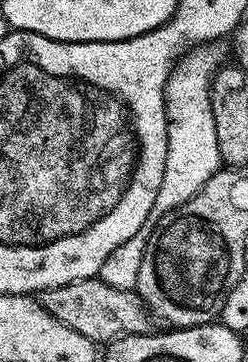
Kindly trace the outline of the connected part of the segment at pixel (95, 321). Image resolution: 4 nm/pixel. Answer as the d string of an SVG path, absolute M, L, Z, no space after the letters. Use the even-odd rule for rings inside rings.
M100 277L47 288L36 295L35 302L59 324L79 332L79 336L87 336L95 344L108 344L126 334L144 334L148 329L149 318L136 293L111 288Z

